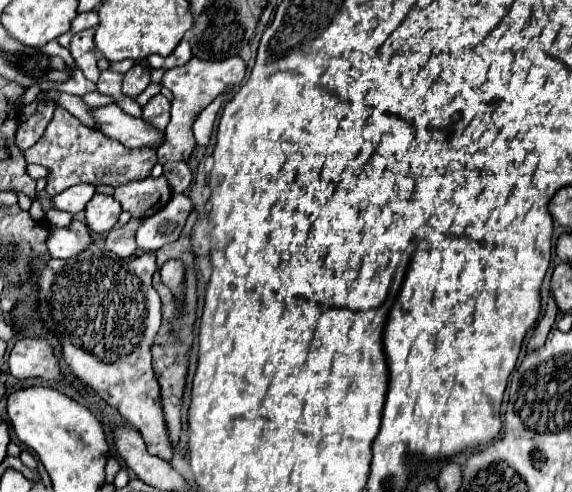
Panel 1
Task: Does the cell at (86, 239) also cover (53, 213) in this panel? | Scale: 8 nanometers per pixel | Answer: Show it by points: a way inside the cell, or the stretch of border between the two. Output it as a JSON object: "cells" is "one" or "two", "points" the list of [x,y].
{"cells":"two","points":[[50,225],[55,226],[56,228],[65,228],[70,226],[73,219]]}

